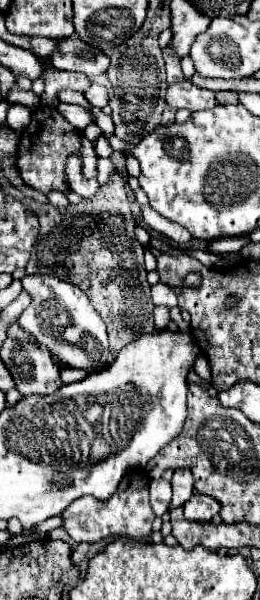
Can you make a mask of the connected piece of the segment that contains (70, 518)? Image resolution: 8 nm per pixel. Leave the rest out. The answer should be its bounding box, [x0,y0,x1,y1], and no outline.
[62,470,154,542]

